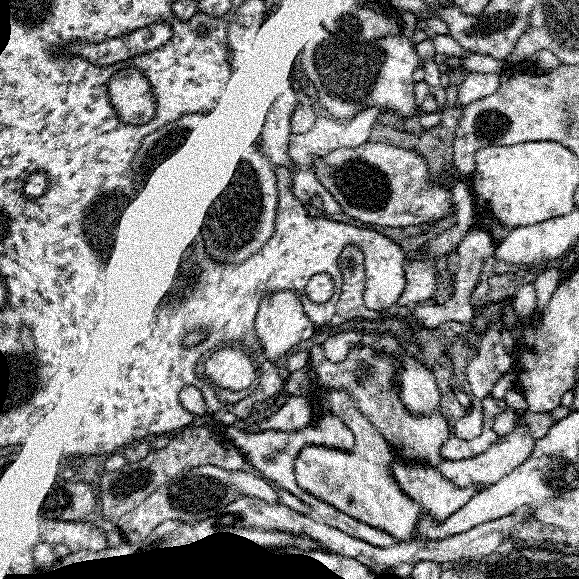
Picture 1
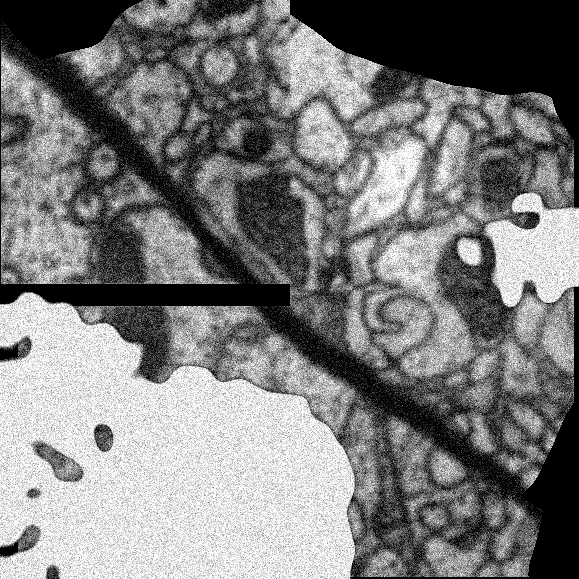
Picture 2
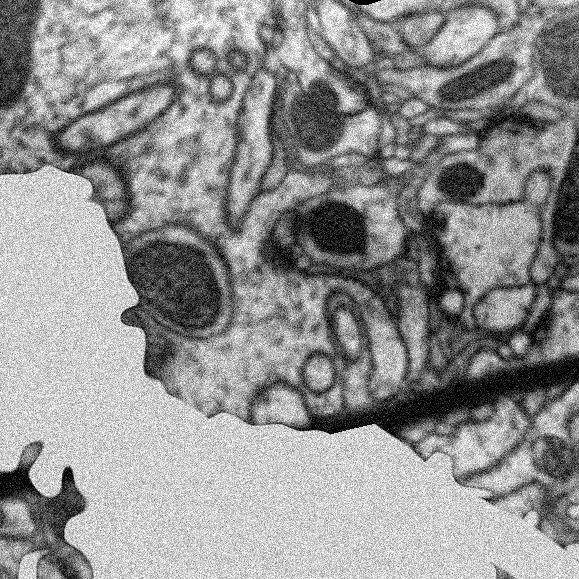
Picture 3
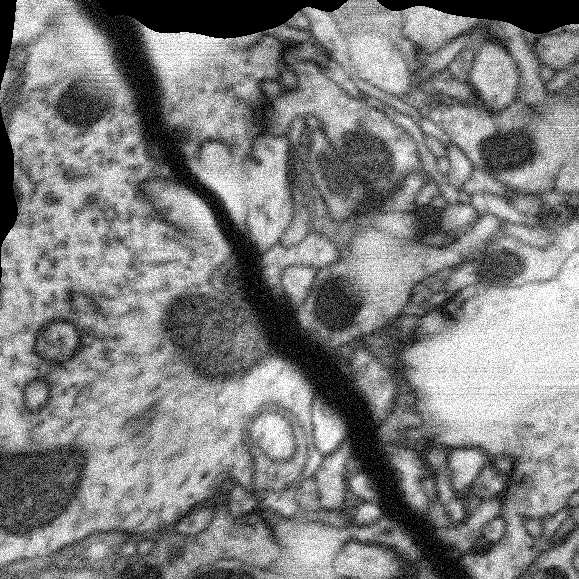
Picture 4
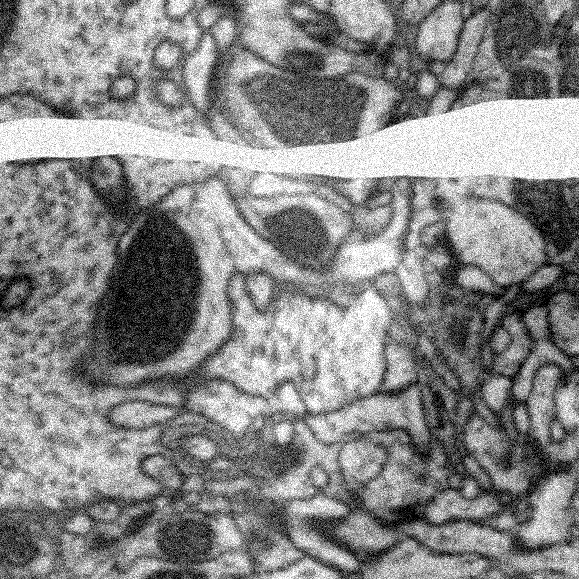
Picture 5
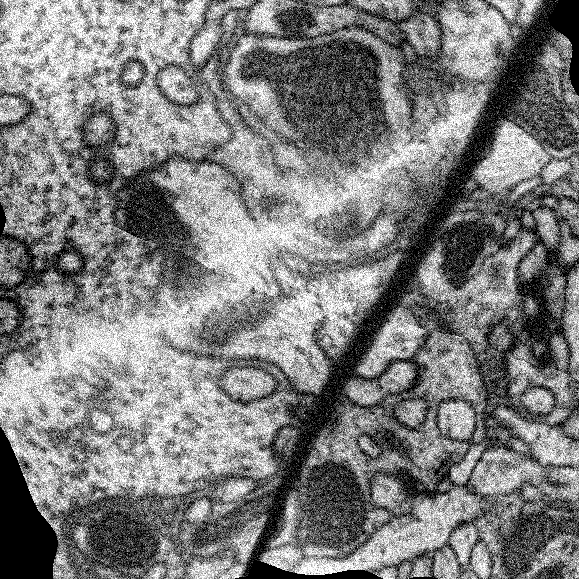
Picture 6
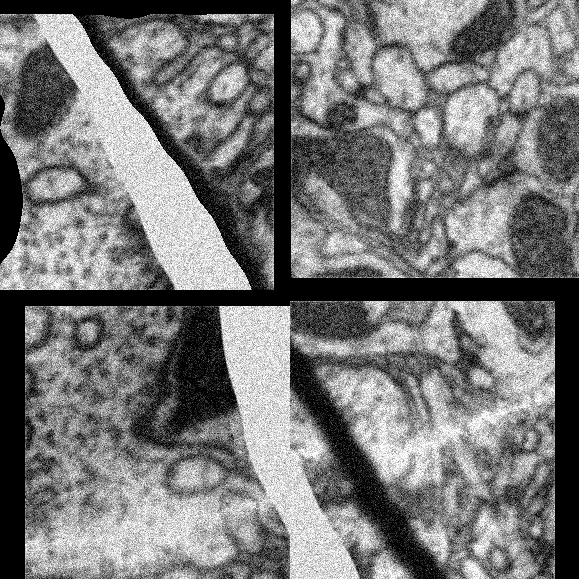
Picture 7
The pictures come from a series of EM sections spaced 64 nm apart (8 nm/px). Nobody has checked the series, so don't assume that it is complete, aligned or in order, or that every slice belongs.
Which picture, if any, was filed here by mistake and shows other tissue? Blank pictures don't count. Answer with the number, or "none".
none

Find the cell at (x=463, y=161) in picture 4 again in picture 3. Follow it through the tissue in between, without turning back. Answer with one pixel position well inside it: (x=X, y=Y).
(x=413, y=108)

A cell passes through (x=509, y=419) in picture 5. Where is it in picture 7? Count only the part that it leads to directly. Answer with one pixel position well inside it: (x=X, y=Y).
(x=542, y=473)

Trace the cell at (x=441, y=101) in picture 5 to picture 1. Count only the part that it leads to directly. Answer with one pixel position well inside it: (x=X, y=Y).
(x=476, y=86)

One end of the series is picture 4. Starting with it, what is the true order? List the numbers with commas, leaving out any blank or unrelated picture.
4, 3, 1, 5, 7, 6, 2

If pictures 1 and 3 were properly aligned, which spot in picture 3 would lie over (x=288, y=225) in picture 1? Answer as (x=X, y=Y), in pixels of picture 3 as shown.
(x=254, y=300)

